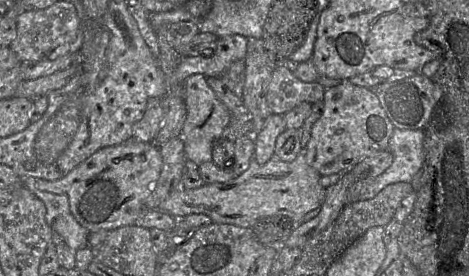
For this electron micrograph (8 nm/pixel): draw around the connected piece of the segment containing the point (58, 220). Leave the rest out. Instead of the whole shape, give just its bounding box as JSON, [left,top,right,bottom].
[22,177,90,252]

